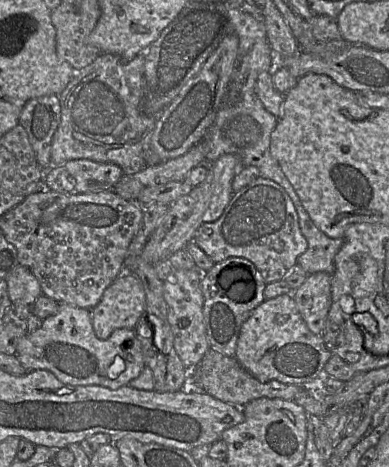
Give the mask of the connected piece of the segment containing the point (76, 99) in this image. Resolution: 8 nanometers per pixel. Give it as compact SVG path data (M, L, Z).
M145 51L131 60L114 54L100 54L91 64L75 71L72 80L59 95L61 120L53 137L52 166L88 159L116 164L124 174L134 174L148 167L144 150L157 120L142 112L144 64Z

